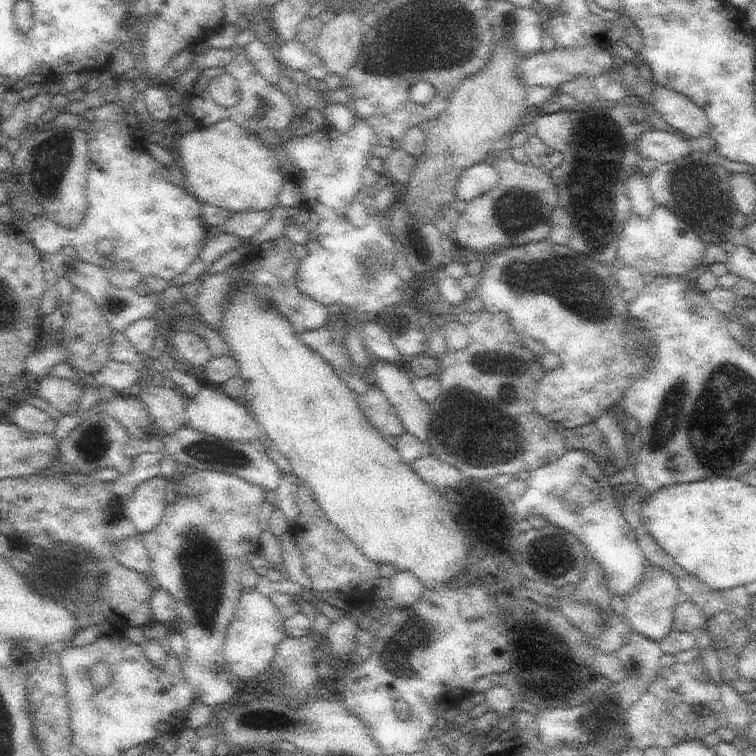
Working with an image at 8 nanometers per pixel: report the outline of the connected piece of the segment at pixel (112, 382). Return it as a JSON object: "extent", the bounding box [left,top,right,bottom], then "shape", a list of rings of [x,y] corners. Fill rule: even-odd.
{"extent":[96,359,142,391],"shape":[[[110,359],[96,375],[100,385],[110,386],[114,391],[130,391],[142,380],[136,364]]]}

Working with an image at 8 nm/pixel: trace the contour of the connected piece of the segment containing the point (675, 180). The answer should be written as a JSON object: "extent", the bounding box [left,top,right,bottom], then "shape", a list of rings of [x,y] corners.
{"extent":[648,147,752,247],"shape":[[[697,147],[696,150],[676,162],[658,163],[648,184],[656,204],[670,209],[678,218],[681,218],[688,226],[691,226],[694,232],[705,242],[706,246],[711,244],[723,246],[724,242],[732,242],[737,247],[745,244],[743,230],[752,219],[746,218],[734,206],[734,199],[731,193],[731,176],[732,174],[725,167],[708,160],[706,153],[703,153]]]}

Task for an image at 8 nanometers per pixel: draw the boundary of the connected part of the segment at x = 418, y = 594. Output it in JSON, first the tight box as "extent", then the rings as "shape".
{"extent":[390,570,424,609],"shape":[[[396,570],[397,574],[390,578],[390,606],[398,609],[412,608],[423,597],[424,586],[415,574],[408,571]]]}

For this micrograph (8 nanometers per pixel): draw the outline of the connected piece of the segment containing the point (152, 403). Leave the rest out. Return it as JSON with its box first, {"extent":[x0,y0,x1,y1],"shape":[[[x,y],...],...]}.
{"extent":[138,382,190,437],"shape":[[[169,382],[161,386],[147,383],[138,392],[138,396],[149,408],[151,417],[155,418],[158,434],[165,437],[174,434],[187,425],[185,410],[190,402],[190,397],[184,394],[181,388],[176,388]]]}

